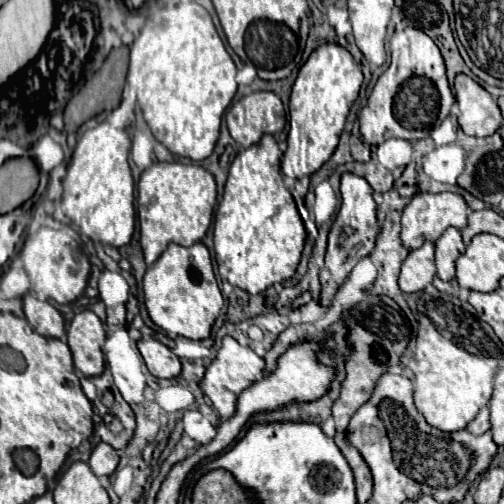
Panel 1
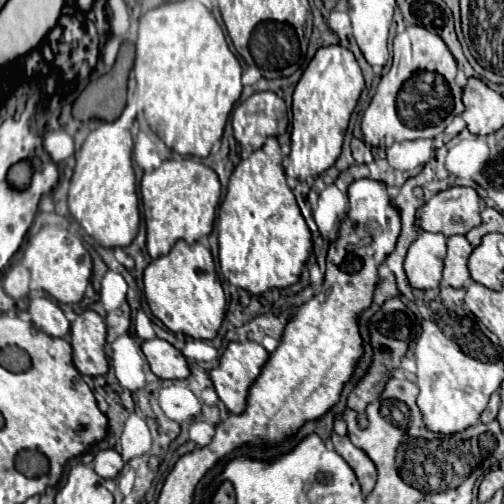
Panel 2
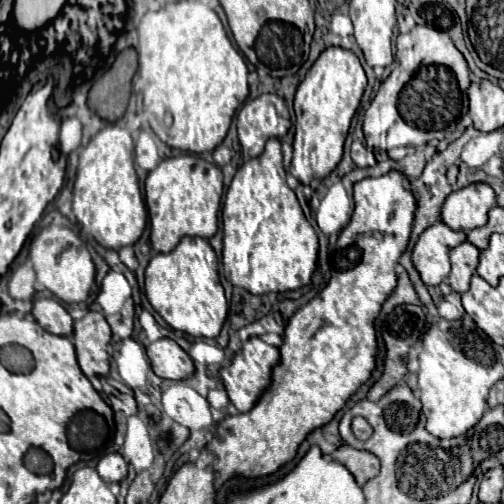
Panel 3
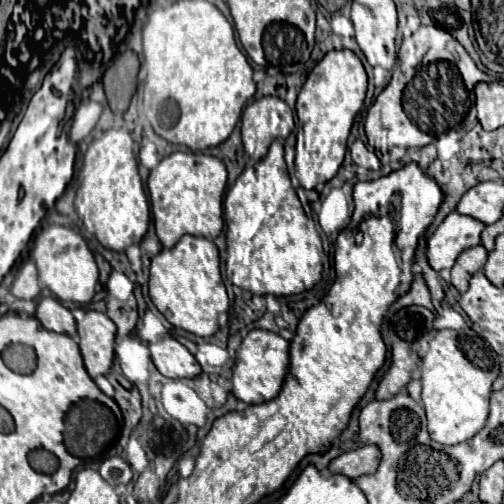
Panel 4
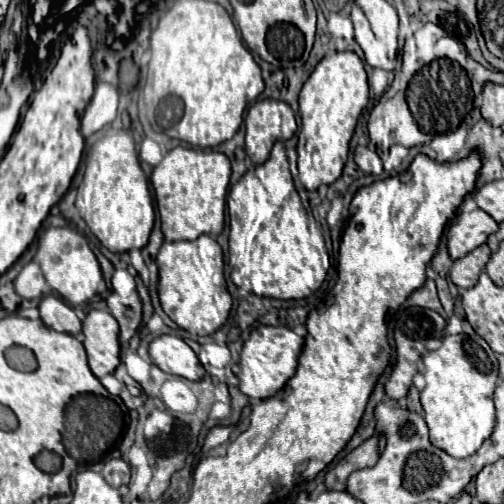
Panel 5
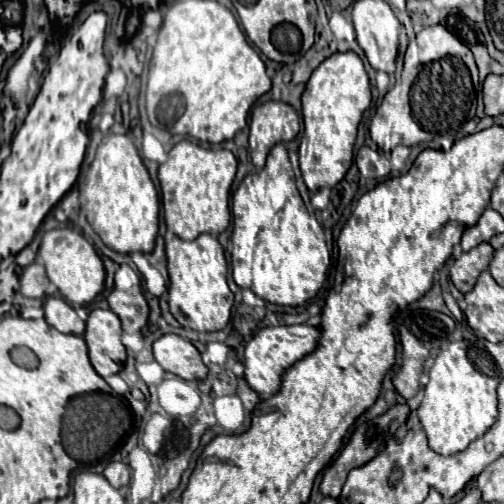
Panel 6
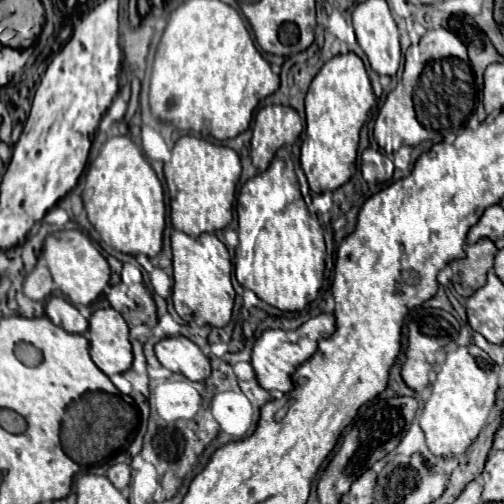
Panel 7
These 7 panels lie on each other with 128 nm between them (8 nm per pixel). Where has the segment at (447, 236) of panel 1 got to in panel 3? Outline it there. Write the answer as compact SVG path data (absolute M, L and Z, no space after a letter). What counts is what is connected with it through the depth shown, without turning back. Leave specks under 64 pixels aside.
M462 242L460 246L452 248L452 252L450 252L452 270L450 270L448 282L454 292L464 294L470 288L470 278L478 266L478 254L480 254L480 250L470 242Z

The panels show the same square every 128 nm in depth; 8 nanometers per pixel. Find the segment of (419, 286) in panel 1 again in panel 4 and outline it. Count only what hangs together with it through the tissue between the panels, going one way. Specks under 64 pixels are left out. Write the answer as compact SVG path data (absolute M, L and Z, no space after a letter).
M452 212L428 240L428 260L434 270L452 268L460 252L480 244L484 224L472 216Z

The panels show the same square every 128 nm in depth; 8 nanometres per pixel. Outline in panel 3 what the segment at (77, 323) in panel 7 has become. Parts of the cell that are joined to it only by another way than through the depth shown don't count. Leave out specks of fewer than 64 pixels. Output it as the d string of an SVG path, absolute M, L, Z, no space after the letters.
M36 298L34 308L32 308L32 316L50 334L72 336L72 332L74 332L72 316L54 298Z

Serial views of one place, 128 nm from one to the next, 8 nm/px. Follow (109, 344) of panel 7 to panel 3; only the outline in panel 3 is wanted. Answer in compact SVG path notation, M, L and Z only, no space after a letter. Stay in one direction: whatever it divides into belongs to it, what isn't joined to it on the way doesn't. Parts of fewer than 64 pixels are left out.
M90 310L82 320L74 322L74 346L82 372L90 376L106 376L110 370L108 344L112 330L100 312Z

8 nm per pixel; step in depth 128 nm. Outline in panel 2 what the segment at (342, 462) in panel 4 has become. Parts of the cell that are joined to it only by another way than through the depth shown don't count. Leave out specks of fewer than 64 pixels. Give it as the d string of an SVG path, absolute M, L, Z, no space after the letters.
M332 434L332 444L334 450L348 462L348 466L354 470L354 474L358 476L358 482L362 486L362 494L368 496L376 484L376 466L374 462L368 458L368 454L360 448L356 448L348 436L338 436Z

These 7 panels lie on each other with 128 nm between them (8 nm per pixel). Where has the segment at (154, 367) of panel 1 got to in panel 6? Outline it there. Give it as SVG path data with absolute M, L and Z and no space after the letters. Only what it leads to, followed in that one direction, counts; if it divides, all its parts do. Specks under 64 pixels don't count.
M164 334L158 338L154 342L154 358L166 372L184 380L204 380L208 374L196 346L178 334Z

